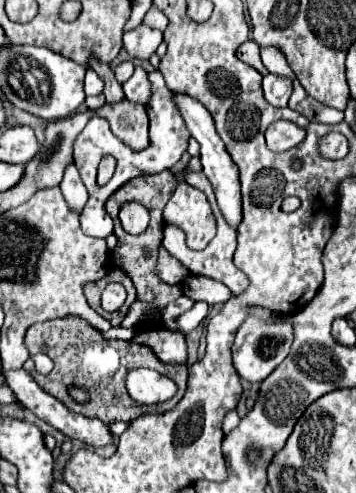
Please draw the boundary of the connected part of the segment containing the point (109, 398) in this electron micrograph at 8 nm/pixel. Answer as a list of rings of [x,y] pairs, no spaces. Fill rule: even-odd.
[[[68,315],[68,317],[62,317],[62,319],[54,319],[54,325],[60,325],[60,329],[52,329],[52,321],[36,323],[28,329],[28,333],[24,337],[24,343],[30,351],[30,359],[24,363],[24,369],[34,377],[36,371],[34,371],[32,357],[36,353],[46,353],[54,361],[54,369],[46,377],[36,375],[34,381],[44,391],[48,391],[56,399],[60,399],[64,405],[68,405],[72,411],[96,417],[102,423],[134,421],[136,417],[146,415],[146,413],[166,413],[166,411],[172,409],[172,405],[176,405],[182,399],[182,395],[186,391],[186,379],[188,379],[188,367],[186,365],[170,365],[170,363],[166,365],[166,363],[162,363],[148,345],[140,345],[140,343],[134,343],[134,341],[105,340],[98,330],[80,317]],[[96,345],[104,345],[104,361],[96,359],[96,353],[100,351]],[[136,367],[148,367],[148,369],[154,369],[154,371],[170,377],[178,387],[176,395],[172,399],[168,399],[166,403],[156,403],[156,405],[134,403],[134,399],[126,391],[124,379]],[[72,387],[80,387],[80,389],[86,391],[88,399],[86,399],[84,405],[78,405],[78,401],[72,399],[72,395],[70,395]]]

